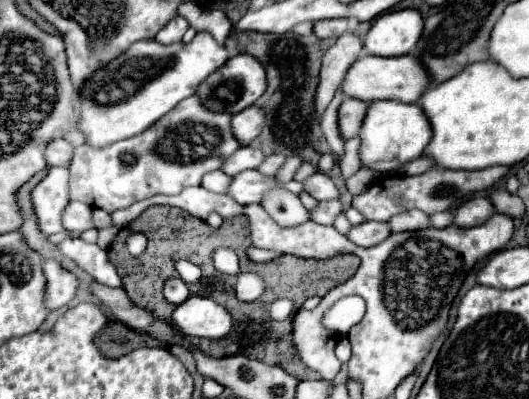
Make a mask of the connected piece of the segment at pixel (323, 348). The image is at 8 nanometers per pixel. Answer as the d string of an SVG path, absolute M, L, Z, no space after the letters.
M322 303L314 311L300 309L292 319L292 341L300 353L300 359L324 379L334 379L340 371L340 361L334 355L334 333L328 331L320 319L330 309L330 303Z

